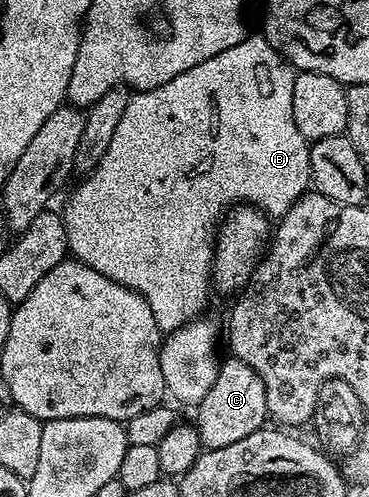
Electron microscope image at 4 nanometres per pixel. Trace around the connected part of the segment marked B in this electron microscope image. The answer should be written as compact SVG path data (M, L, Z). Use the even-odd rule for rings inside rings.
M251 33L236 48L228 48L228 52L220 52L212 56L212 60L204 60L204 64L196 64L196 68L188 68L188 72L180 72L168 84L160 84L160 88L137 91L131 97L124 116L120 116L120 124L116 124L116 132L108 144L108 152L94 169L85 175L86 178L70 194L66 202L64 217L68 232L69 253L88 268L96 268L108 280L116 280L116 284L124 284L129 290L135 290L152 308L152 316L156 316L156 324L164 332L179 330L186 322L193 322L203 313L206 301L212 291L212 271L214 268L214 243L216 231L231 208L239 204L257 206L263 214L277 220L296 204L302 194L311 189L310 181L310 148L311 143L300 136L300 128L296 128L296 116L292 116L292 88L294 87L295 69L278 52L261 33Z

